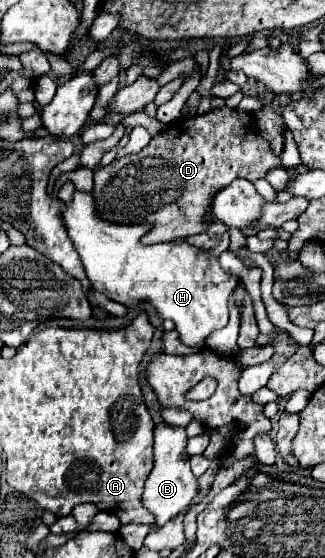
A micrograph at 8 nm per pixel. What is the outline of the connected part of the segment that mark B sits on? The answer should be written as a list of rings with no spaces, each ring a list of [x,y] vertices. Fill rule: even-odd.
[[[155,425],[155,467],[145,483],[143,507],[155,515],[155,525],[165,525],[173,521],[197,495],[197,479],[189,467],[187,435],[181,427]]]

